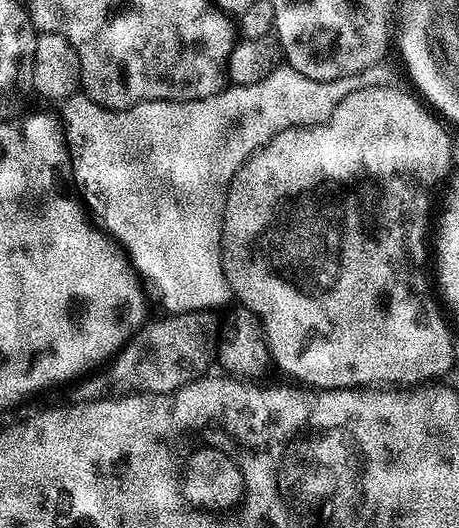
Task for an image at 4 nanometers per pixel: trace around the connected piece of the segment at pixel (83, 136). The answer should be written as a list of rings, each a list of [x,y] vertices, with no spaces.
[[[380,62],[372,69],[364,69],[364,73],[356,73],[352,77],[340,77],[336,81],[312,81],[312,77],[304,77],[304,73],[296,73],[296,69],[280,65],[276,69],[272,69],[272,73],[268,73],[268,77],[264,77],[264,81],[256,81],[256,85],[240,85],[239,87],[227,85],[212,97],[193,99],[192,101],[148,101],[126,107],[123,111],[114,111],[111,107],[101,107],[99,103],[94,103],[84,93],[74,95],[61,104],[62,127],[66,130],[64,147],[65,150],[66,147],[70,150],[70,167],[74,170],[74,183],[78,186],[79,193],[82,194],[81,202],[90,215],[94,214],[95,221],[99,223],[97,226],[121,248],[129,266],[135,272],[138,270],[150,282],[150,287],[154,290],[159,305],[165,310],[163,312],[180,315],[189,311],[213,312],[214,307],[223,306],[222,308],[225,308],[231,302],[232,296],[222,264],[222,218],[226,212],[226,198],[238,170],[261,147],[268,145],[268,141],[272,141],[272,137],[284,133],[284,129],[311,127],[317,123],[328,121],[328,117],[332,117],[336,105],[340,105],[340,101],[344,101],[344,97],[348,97],[348,93],[356,93],[356,89],[368,89],[389,84],[391,82],[390,71],[386,66],[385,62]]]

